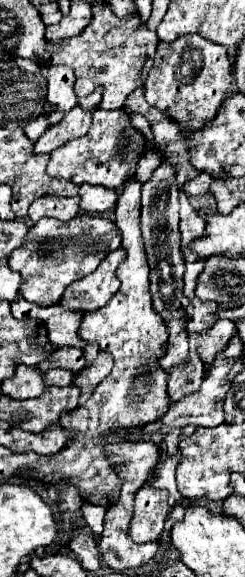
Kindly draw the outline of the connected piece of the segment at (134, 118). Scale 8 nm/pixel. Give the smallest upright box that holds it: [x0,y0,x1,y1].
[131,114,154,143]

